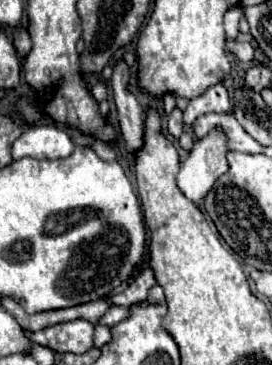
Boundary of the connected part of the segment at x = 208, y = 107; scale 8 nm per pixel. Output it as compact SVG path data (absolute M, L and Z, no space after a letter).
M216 83L212 87L208 87L202 95L190 99L186 111L184 111L184 123L192 125L196 117L204 115L204 113L230 113L232 111L232 103L228 97L228 91L222 83Z

